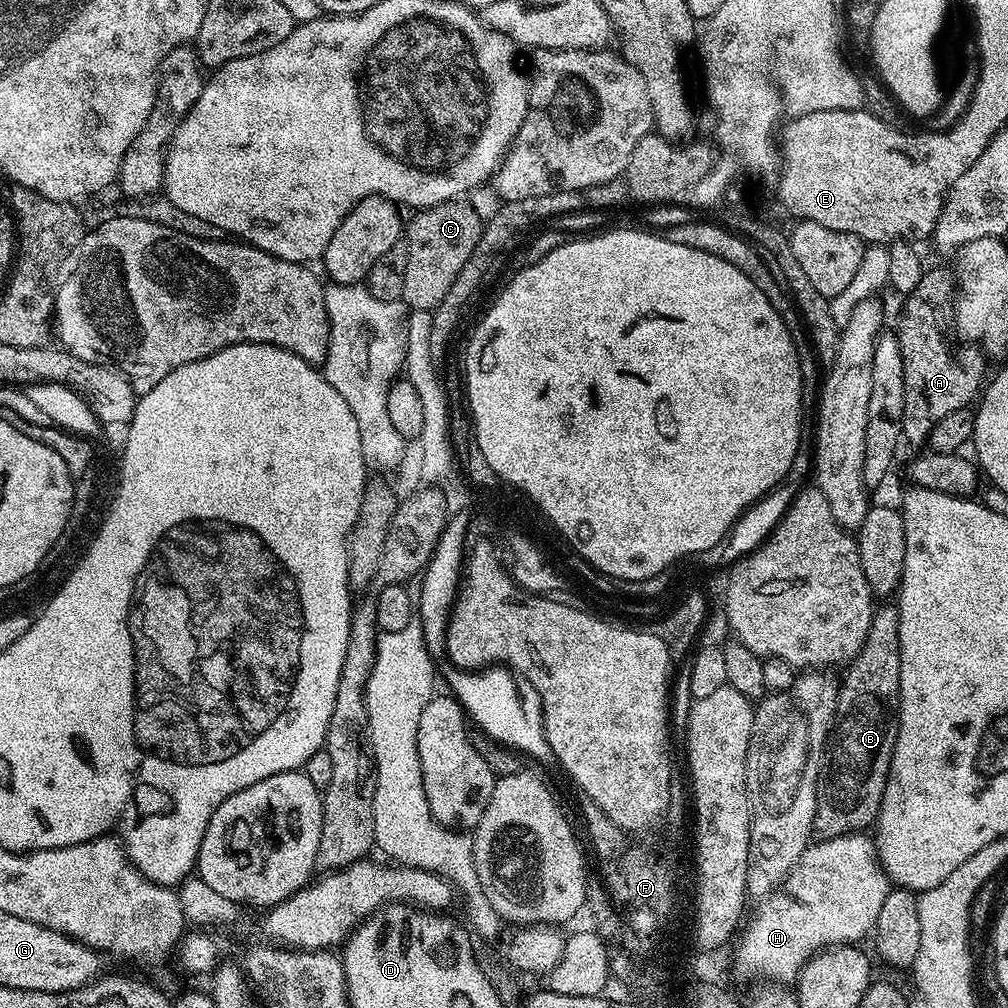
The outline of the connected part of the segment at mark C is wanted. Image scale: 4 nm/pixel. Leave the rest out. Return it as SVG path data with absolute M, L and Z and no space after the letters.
M460 198L435 204L433 208L417 211L413 216L416 217L406 224L408 257L406 258L406 286L402 299L409 309L417 312L432 312L444 301L450 286L454 286L454 278L458 278L462 266L466 266L471 256L477 255L476 247L480 235L484 232L485 221L481 220L480 215L472 209L471 203Z

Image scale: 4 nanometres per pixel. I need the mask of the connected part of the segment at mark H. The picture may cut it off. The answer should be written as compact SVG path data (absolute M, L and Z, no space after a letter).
M868 834L839 836L829 840L820 838L809 843L807 850L801 854L800 861L792 867L779 889L771 896L763 897L757 903L760 905L757 906L756 913L752 917L749 915L739 929L740 941L736 944L736 953L731 953L731 967L741 968L748 976L769 976L769 981L788 986L799 977L800 971L817 952L833 946L852 946L860 942L867 932L869 935L876 927L882 902L886 902L890 881L876 857L873 837L864 835Z

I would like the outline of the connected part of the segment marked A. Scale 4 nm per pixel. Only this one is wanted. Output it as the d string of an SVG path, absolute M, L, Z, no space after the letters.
M930 267L923 273L921 280L914 290L903 297L904 309L900 312L900 325L894 329L898 346L902 350L902 386L904 387L904 434L903 439L912 444L923 445L927 441L930 430L946 414L957 412L960 408L968 408L977 399L981 391L984 376L984 360L981 349L968 346L964 352L964 360L959 360L952 353L952 344L948 341L950 336L950 317L952 315L952 301L954 299L954 280L940 268Z

